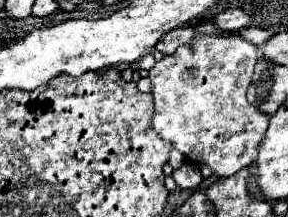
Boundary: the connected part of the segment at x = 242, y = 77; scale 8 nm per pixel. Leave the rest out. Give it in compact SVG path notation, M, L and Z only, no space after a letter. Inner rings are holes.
M213 18L199 22L193 38L179 46L175 54L155 62L149 70L153 84L153 132L173 144L185 160L207 166L213 174L227 178L257 158L257 146L267 130L269 114L261 114L247 100L247 86L253 76L257 58L257 46L245 40L237 32L221 32ZM189 66L197 70L197 76L181 76Z

